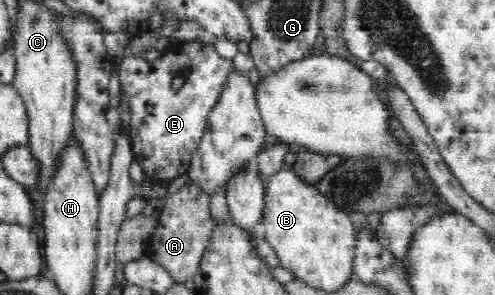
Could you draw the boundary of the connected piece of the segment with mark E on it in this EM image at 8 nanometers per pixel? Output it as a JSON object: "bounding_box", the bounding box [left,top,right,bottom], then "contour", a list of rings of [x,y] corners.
{"bounding_box":[118,41,234,183],"contour":[[[196,41],[168,48],[156,66],[150,66],[142,58],[126,60],[126,54],[118,66],[122,92],[128,98],[133,160],[140,164],[146,181],[163,183],[188,174],[208,117],[229,72],[234,69],[232,60],[220,56],[213,44]]]}

